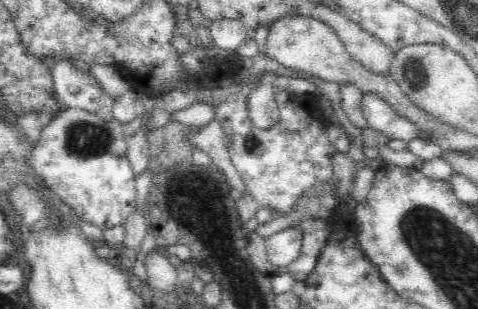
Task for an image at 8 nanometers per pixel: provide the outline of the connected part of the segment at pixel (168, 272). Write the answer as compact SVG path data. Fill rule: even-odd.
M159 249L147 253L145 259L149 286L156 292L174 293L177 284L177 268L168 262Z

